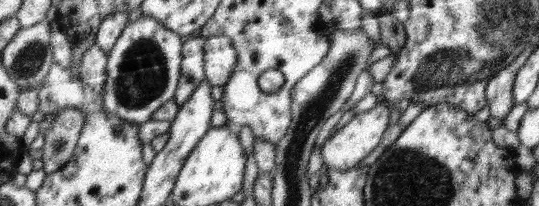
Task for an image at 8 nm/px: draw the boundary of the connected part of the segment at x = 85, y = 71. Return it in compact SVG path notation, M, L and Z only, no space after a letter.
M95 44L82 57L82 65L79 69L81 82L84 82L88 87L92 87L98 95L102 95L104 87L106 87L108 60L108 54Z

